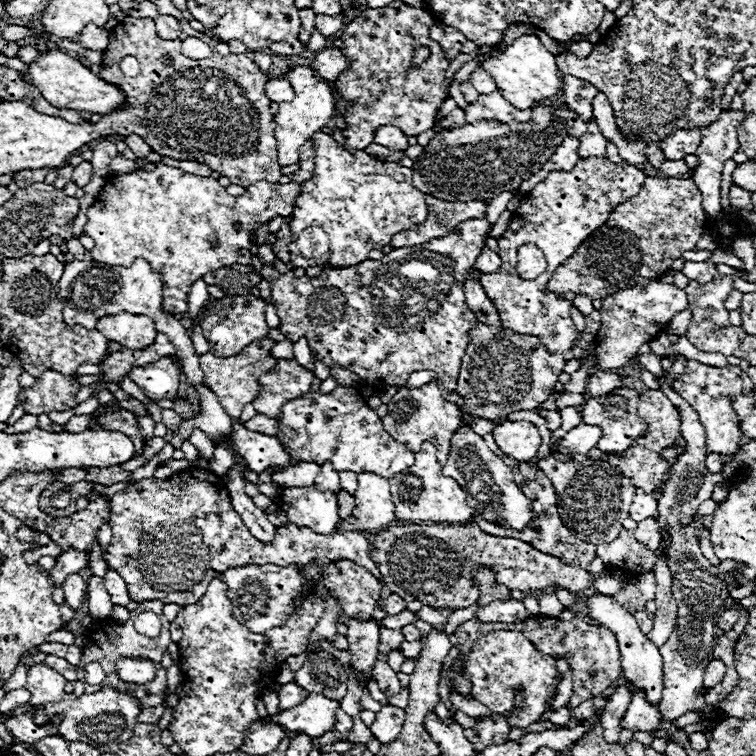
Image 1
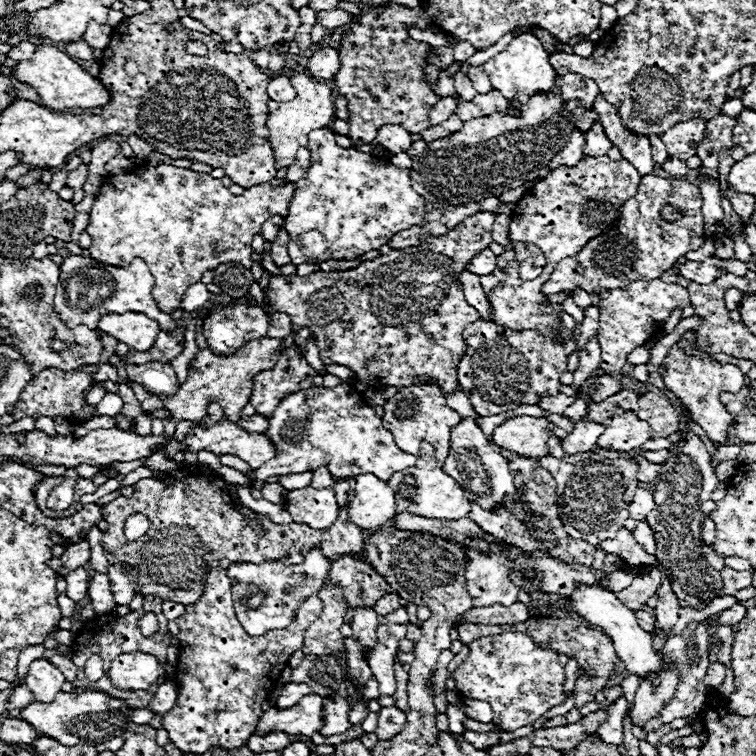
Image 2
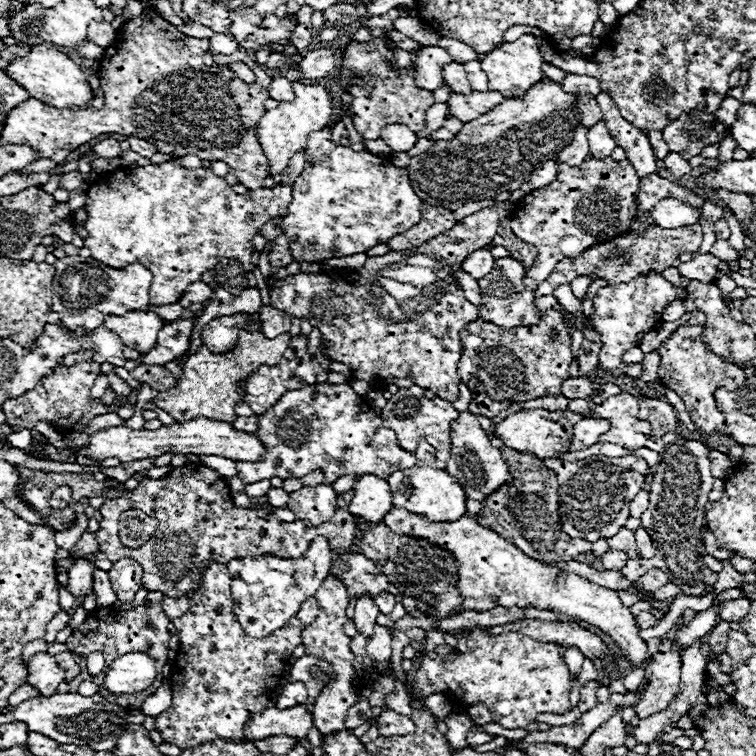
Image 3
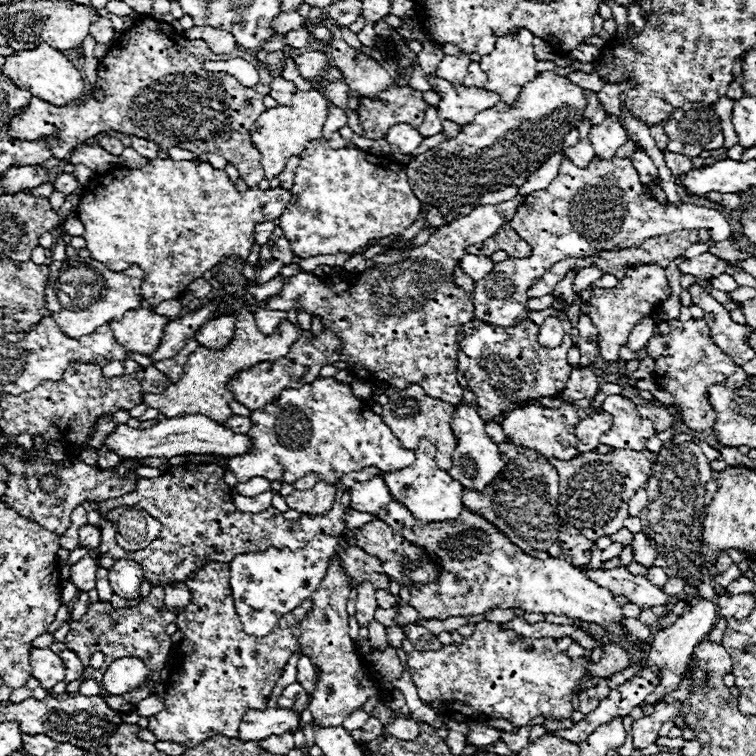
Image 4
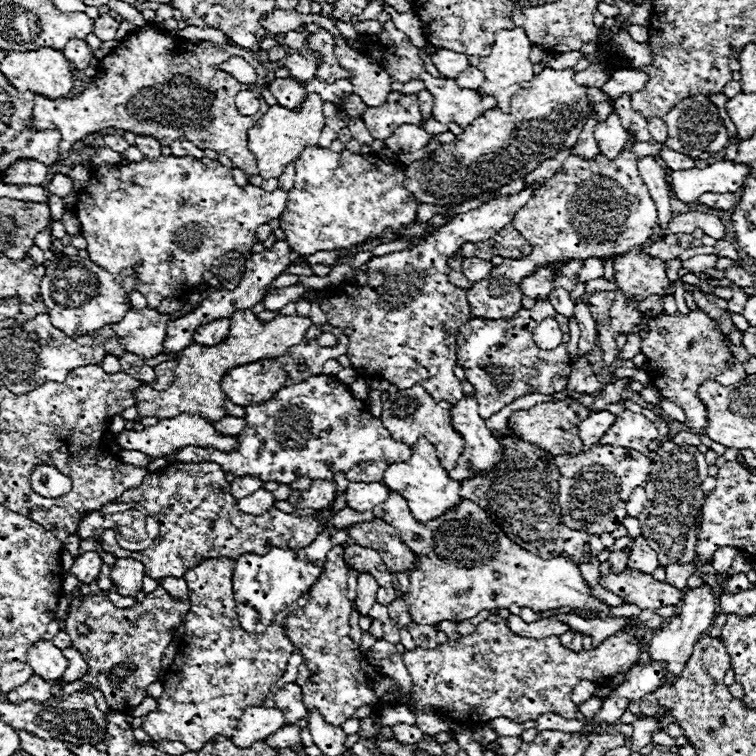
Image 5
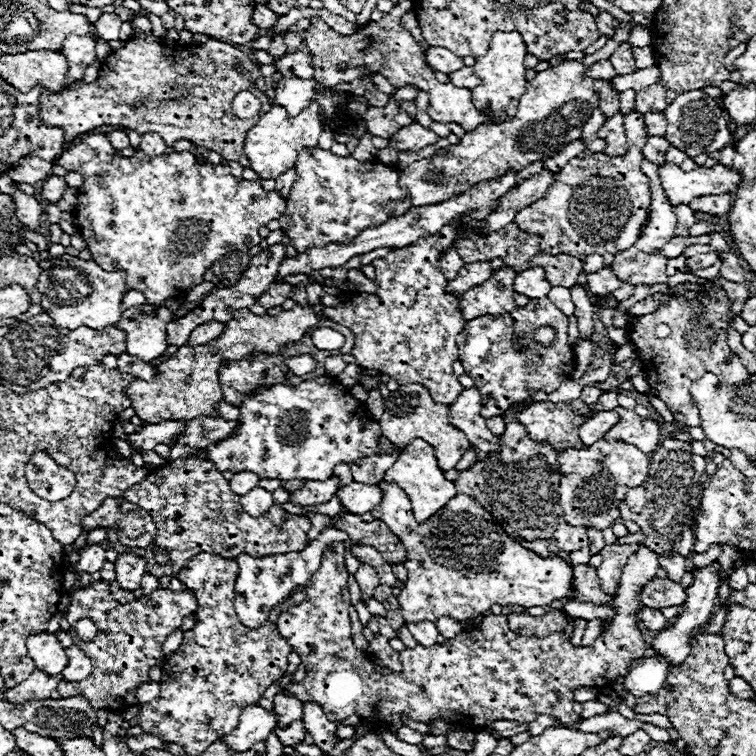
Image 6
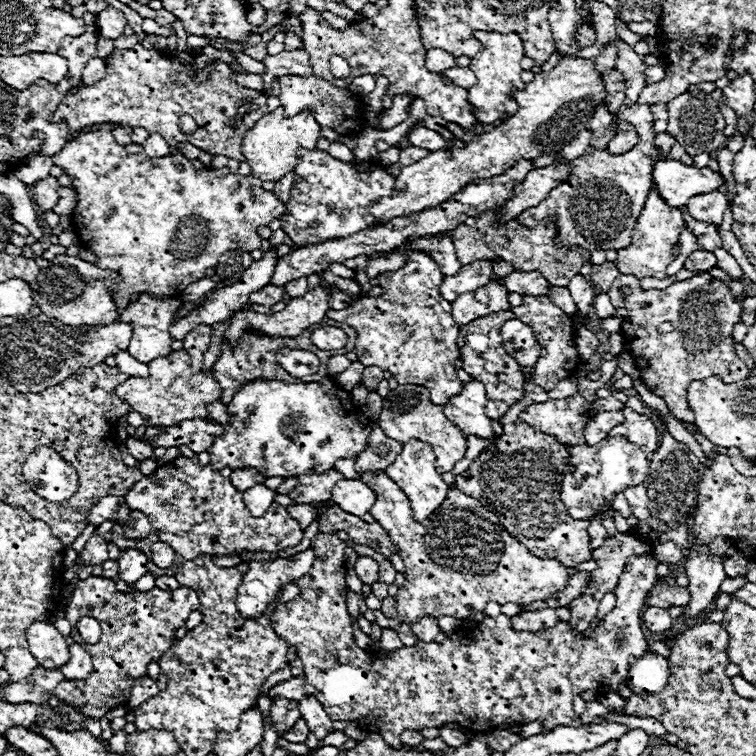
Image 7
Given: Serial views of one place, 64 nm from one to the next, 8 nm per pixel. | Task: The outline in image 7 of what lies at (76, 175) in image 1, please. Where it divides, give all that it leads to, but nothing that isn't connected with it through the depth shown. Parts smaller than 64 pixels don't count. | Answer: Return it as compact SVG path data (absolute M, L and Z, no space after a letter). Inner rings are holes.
M48 176L48 178L42 178L42 180L36 180L32 186L32 200L36 204L36 210L38 212L48 212L52 210L52 206L58 202L58 180Z

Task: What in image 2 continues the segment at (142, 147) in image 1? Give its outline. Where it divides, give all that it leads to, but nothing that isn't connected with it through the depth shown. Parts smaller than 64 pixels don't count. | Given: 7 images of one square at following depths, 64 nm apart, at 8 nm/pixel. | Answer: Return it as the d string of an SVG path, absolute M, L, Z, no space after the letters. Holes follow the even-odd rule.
M130 136L126 142L132 146L132 152L136 156L140 156L140 158L144 158L144 156L148 156L148 154L154 152L154 148L148 142L144 142L142 138L138 138L138 136Z

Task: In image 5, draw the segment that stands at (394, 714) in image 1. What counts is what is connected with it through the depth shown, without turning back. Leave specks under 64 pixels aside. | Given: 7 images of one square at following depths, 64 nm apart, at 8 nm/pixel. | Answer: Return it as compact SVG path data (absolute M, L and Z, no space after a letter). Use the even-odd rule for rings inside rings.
M394 724L392 732L398 742L402 744L418 744L424 740L424 732L418 726L408 726L408 724Z

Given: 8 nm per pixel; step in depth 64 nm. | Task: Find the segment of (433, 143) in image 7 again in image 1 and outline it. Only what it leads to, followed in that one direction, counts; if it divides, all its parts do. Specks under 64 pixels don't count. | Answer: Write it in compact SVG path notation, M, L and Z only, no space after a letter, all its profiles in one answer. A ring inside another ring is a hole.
M380 126L374 134L374 142L386 146L392 152L404 152L408 148L408 136L396 126Z

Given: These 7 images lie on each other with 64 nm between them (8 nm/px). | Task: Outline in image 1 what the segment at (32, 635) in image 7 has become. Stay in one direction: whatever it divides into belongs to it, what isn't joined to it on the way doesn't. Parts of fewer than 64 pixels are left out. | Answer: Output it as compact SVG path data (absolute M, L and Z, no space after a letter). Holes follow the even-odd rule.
M44 662L34 664L28 670L28 682L26 682L28 692L32 692L32 706L60 700L64 696L64 684L66 680L60 672L46 666Z

